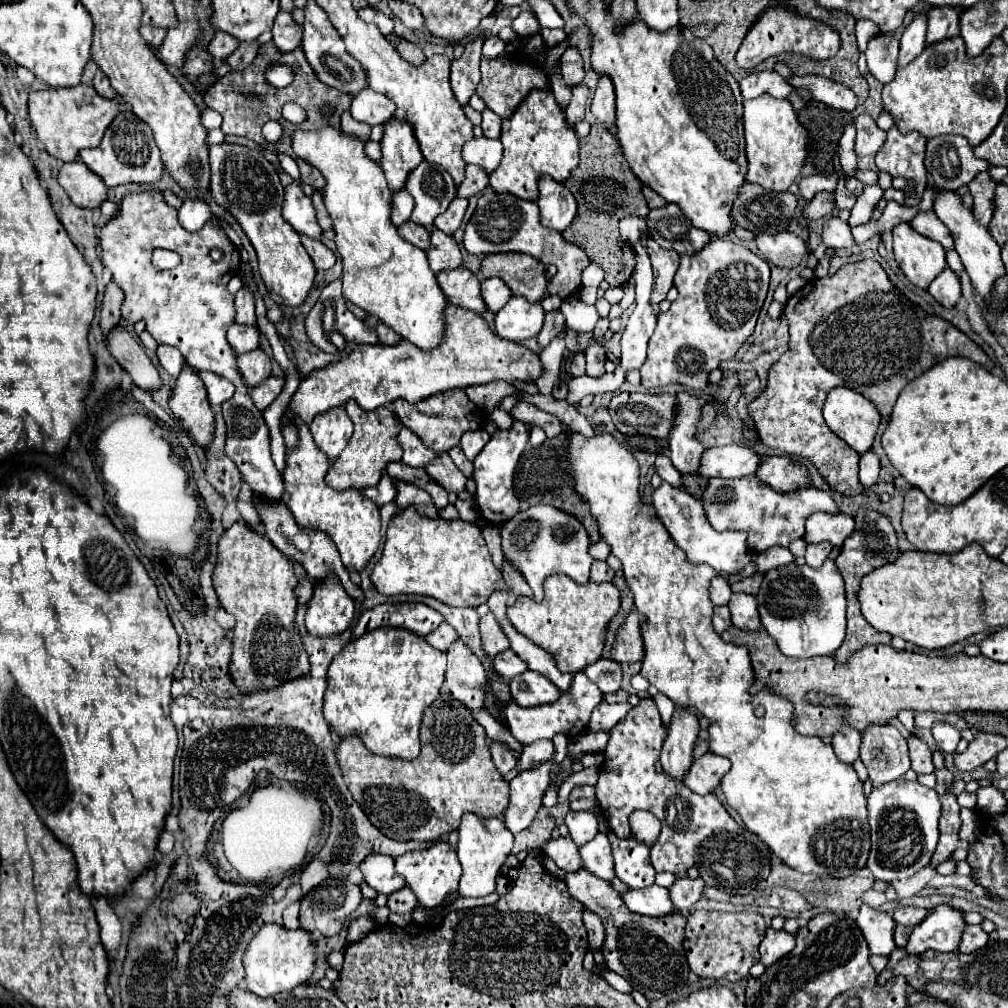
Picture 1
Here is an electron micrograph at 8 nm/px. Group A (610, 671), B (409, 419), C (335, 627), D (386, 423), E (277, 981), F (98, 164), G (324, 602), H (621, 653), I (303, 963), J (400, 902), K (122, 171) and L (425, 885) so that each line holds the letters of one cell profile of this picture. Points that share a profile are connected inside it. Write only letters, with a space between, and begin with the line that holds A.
A
B
C G
D
E I
F K
H
J
L

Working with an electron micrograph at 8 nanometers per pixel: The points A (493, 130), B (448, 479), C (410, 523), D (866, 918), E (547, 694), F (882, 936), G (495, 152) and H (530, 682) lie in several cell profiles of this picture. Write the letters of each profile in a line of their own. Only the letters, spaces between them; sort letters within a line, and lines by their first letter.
A
B
C
D F
E H
G

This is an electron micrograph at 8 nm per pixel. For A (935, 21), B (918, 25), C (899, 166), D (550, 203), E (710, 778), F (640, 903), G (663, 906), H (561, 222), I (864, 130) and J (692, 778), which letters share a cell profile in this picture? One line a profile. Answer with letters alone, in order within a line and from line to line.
A
B
C
D H
E J
F G
I

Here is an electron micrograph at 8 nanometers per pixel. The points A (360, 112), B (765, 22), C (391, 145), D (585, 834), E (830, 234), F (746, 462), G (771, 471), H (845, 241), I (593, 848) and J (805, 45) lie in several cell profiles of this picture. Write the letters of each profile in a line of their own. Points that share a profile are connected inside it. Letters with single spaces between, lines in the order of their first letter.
A
B J
C
D
E H
F
G
I

